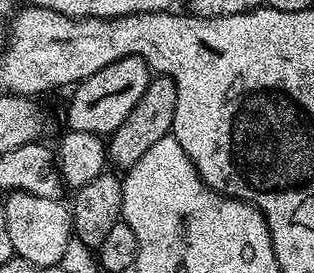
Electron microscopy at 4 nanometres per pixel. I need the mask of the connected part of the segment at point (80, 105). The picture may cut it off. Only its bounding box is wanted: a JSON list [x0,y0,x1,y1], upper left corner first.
[66,56,152,137]

